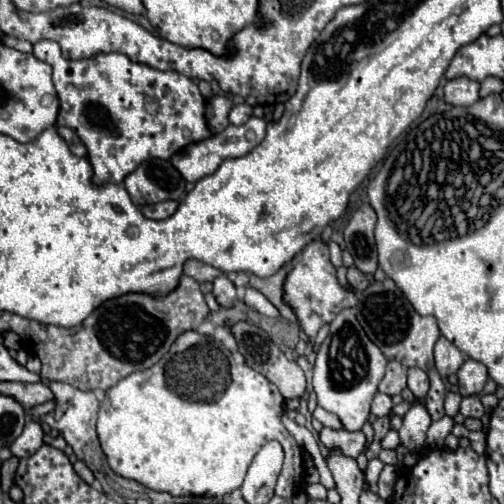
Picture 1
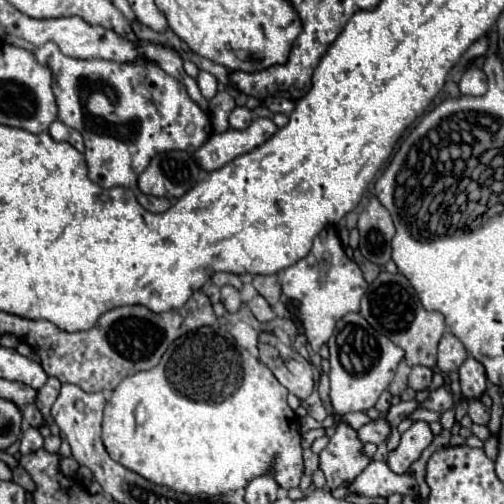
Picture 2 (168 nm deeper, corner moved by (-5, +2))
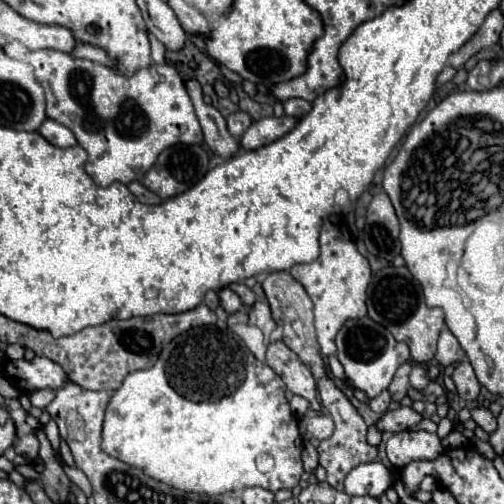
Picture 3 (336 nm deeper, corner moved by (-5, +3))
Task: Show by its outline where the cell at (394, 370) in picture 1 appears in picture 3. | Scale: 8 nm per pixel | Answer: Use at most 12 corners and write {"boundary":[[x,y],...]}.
{"boundary":[[411,361],[397,369],[389,393],[399,401],[409,391]]}

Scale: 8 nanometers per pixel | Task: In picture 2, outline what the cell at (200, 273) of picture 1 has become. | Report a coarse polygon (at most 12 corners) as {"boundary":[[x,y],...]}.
{"boundary":[[231,272],[213,274],[211,282],[217,286],[231,284],[237,290],[243,286],[241,278]]}

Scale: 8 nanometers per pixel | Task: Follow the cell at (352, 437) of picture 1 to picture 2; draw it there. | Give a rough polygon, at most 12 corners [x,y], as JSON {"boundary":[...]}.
{"boundary":[[377,418],[357,430],[361,442],[381,444],[389,424]]}

